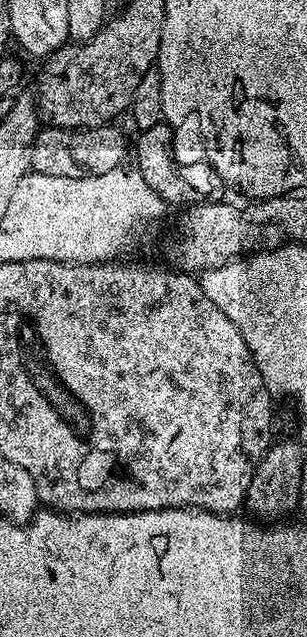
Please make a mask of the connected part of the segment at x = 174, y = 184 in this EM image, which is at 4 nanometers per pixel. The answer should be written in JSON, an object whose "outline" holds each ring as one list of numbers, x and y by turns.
{"outline":[[162,123,155,127,147,127,140,130,135,137,135,157,137,161,135,168,141,172,143,179,147,179,147,187,155,191,164,199,166,206,181,205,188,207,191,205,210,205,216,201,225,201,227,186,225,180,209,166,208,161,198,159,190,165,180,165,177,157,173,154,174,130,170,126]]}

